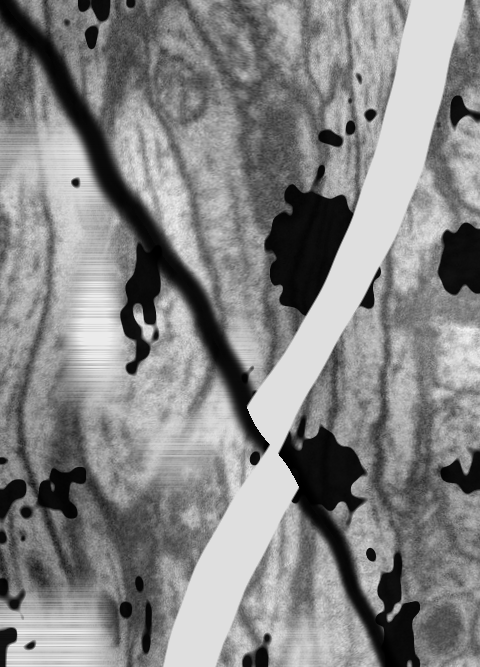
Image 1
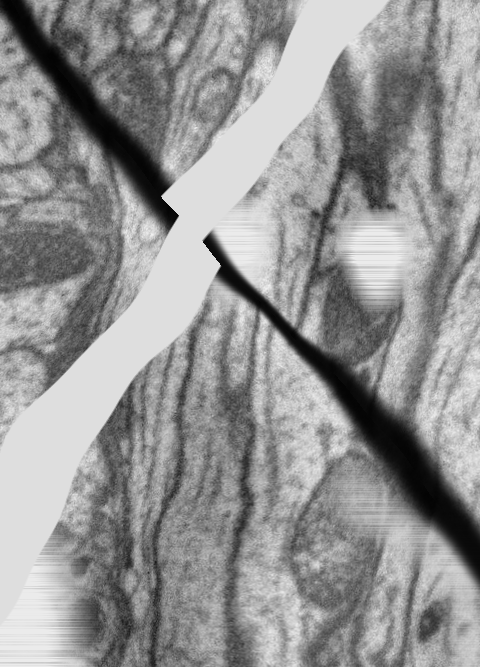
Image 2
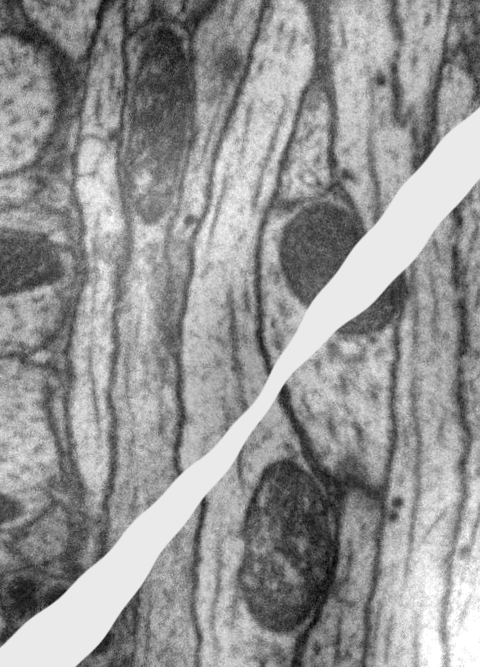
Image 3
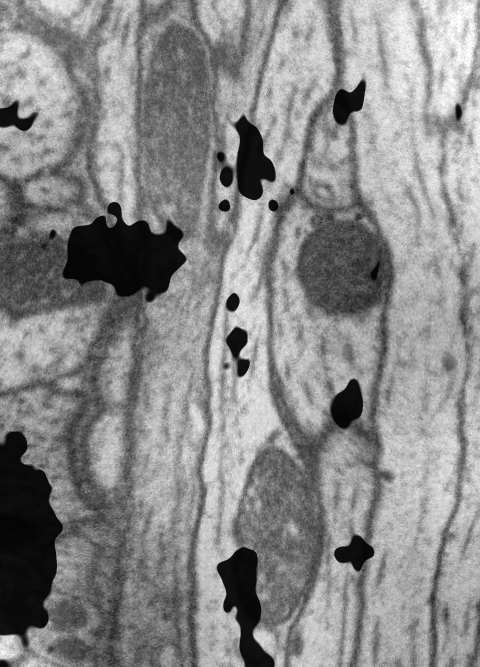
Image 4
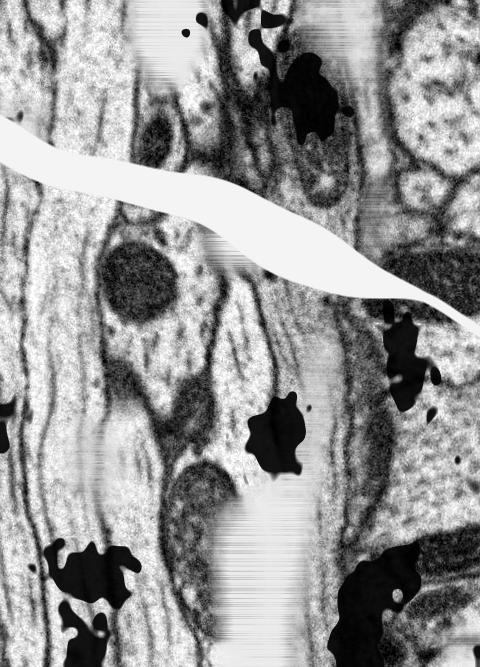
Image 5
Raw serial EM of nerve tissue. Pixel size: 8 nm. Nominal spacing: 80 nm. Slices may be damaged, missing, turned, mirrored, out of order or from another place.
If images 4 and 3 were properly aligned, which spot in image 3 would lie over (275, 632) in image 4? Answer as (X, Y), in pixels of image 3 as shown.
(281, 644)

